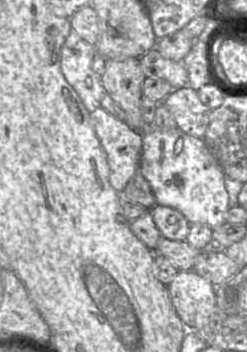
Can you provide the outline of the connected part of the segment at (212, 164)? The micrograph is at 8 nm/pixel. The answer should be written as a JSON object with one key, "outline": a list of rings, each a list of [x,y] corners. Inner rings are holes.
{"outline":[[[150,127],[143,133],[139,172],[150,184],[156,203],[180,211],[190,224],[201,223],[218,228],[226,223],[226,213],[230,209],[229,195],[224,183],[226,176],[204,138],[188,135],[179,128],[160,130]]]}

